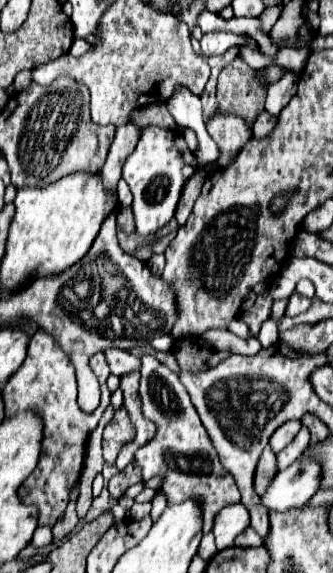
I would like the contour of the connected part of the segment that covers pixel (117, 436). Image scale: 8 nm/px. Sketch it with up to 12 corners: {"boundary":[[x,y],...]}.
{"boundary":[[115,411],[103,431],[103,457],[115,463],[121,447],[135,437],[125,411]]}

